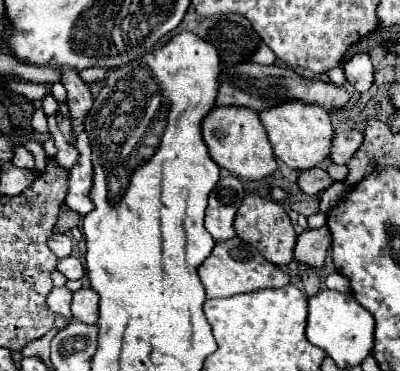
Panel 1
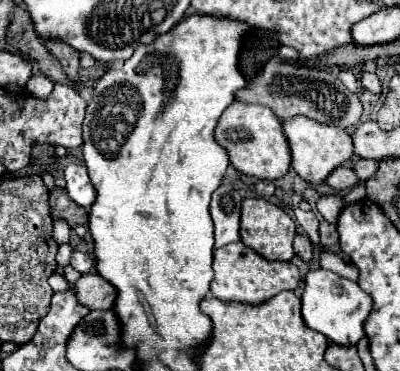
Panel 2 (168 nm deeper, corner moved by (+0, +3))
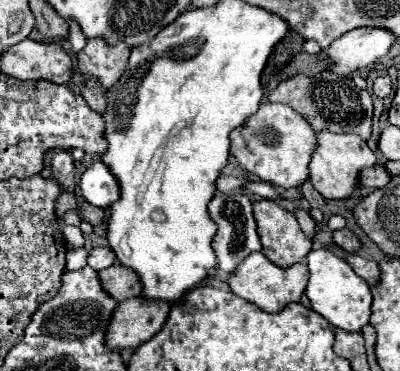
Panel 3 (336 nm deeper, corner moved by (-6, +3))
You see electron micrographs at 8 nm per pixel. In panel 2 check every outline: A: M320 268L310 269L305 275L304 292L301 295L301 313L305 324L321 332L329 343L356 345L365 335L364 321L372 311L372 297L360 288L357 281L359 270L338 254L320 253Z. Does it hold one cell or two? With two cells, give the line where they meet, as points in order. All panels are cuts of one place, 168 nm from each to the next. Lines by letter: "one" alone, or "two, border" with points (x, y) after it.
A: two, border (320, 267), (336, 271), (340, 275), (356, 281)

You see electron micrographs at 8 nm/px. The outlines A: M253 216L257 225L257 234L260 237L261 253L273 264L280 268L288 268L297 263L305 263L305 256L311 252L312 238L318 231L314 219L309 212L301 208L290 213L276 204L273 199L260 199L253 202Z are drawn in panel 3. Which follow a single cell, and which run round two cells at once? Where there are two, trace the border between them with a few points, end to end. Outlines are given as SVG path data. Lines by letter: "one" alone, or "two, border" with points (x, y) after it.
A: two, border (295, 214), (294, 216), (301, 231), (311, 239)

